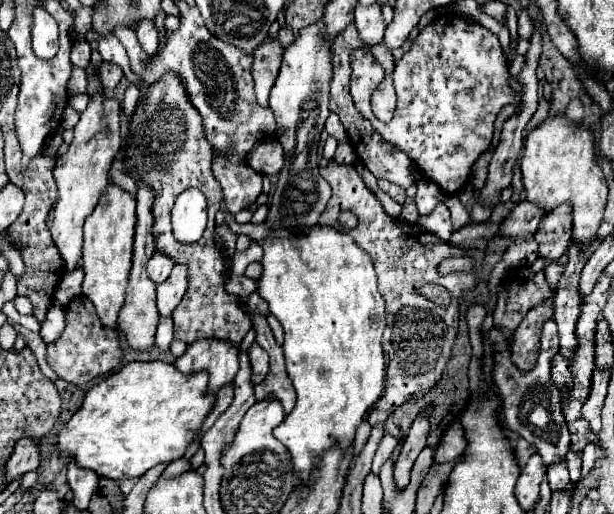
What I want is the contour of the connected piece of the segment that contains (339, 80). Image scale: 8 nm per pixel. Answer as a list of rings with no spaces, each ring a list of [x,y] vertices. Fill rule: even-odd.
[[[350,23],[342,35],[338,33],[334,39],[334,49],[332,49],[332,63],[334,63],[334,79],[332,79],[332,89],[330,89],[330,111],[336,113],[342,121],[342,125],[346,127],[346,133],[350,137],[350,143],[358,155],[358,159],[364,163],[364,167],[376,177],[376,179],[386,179],[390,183],[396,183],[404,189],[408,189],[412,185],[412,161],[406,153],[402,153],[400,149],[394,149],[390,143],[386,143],[382,139],[382,135],[378,131],[374,131],[374,127],[370,125],[368,119],[364,119],[360,115],[360,111],[354,107],[354,101],[350,97],[348,85],[350,85],[350,53],[356,47],[364,47],[364,43],[358,37],[358,31],[354,27],[354,23]]]

